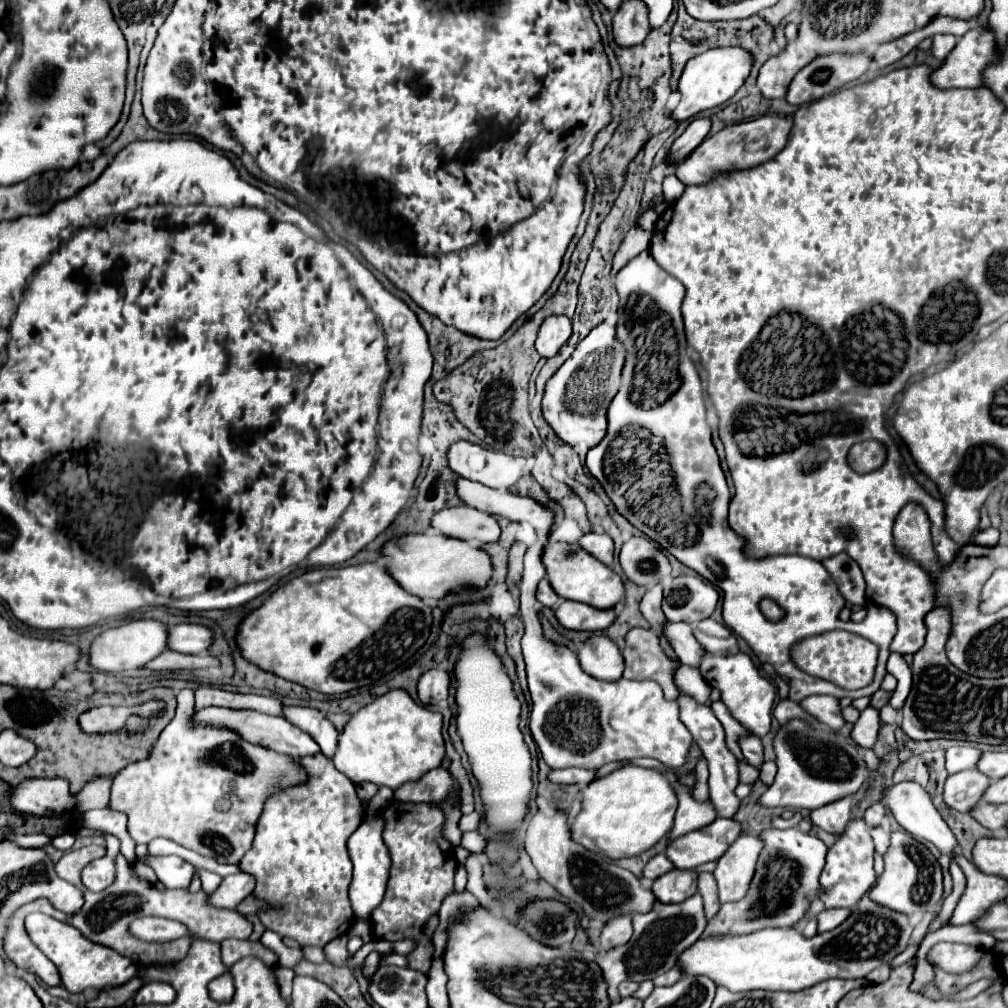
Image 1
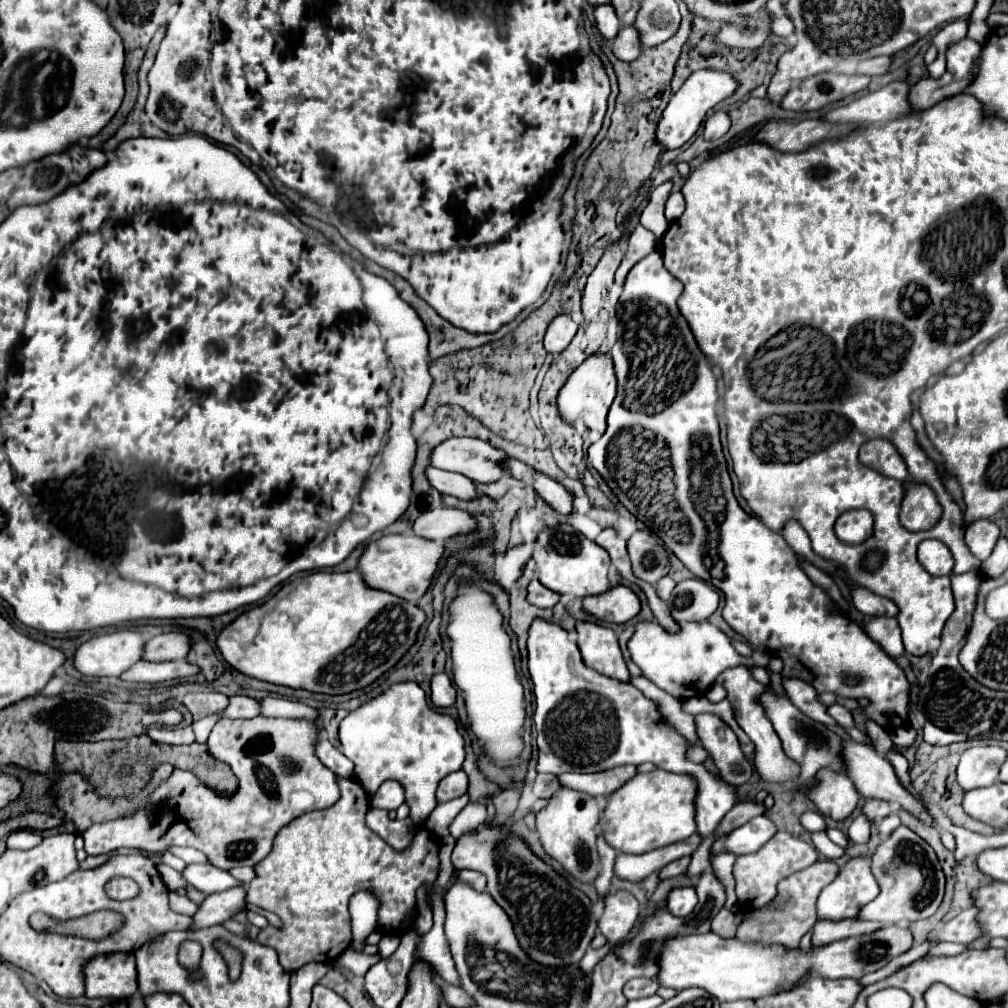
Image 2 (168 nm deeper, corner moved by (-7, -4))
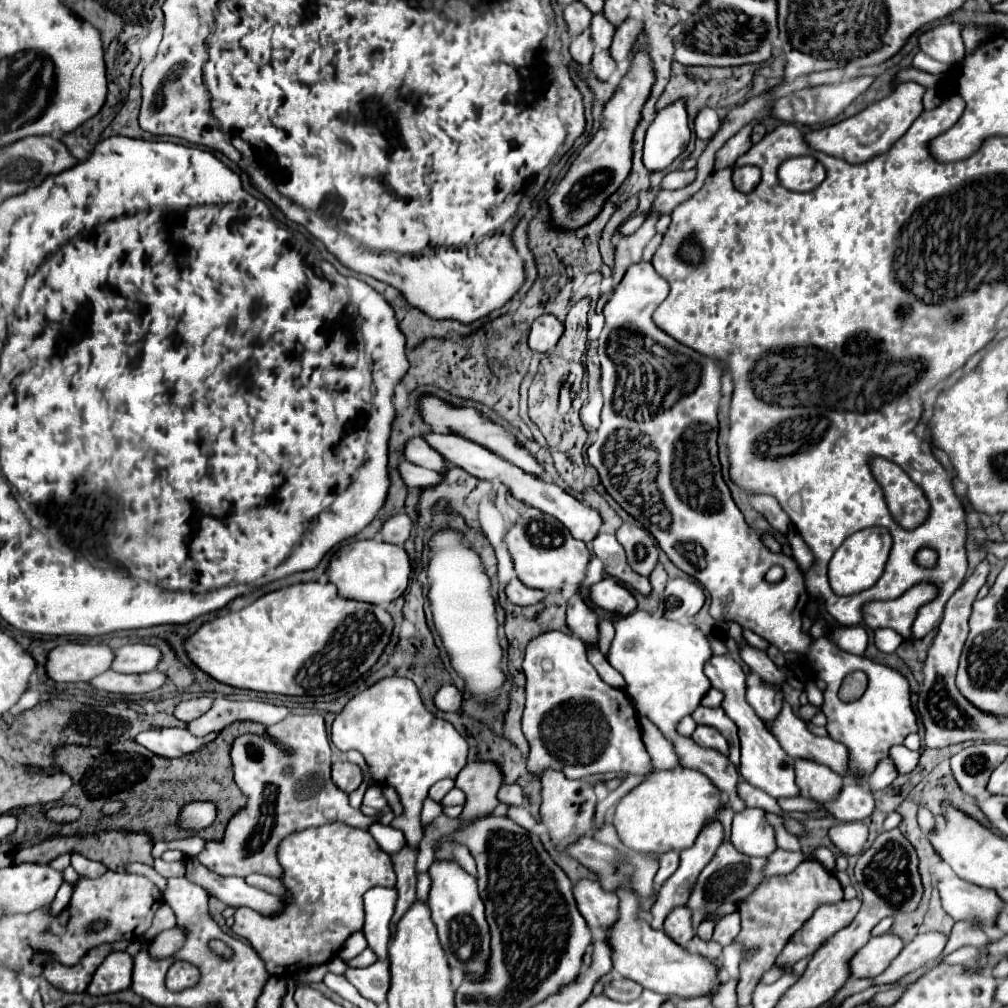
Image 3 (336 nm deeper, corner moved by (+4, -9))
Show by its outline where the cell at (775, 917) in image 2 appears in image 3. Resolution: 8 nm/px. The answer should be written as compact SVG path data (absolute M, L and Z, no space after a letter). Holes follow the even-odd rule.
M816 859L800 863L792 875L766 879L740 907L738 913L742 917L742 929L736 943L742 945L742 957L740 957L740 983L738 983L738 1005L748 1005L750 993L760 983L762 975L772 969L776 963L776 957L782 953L788 939L808 921L812 915L812 909L816 909L820 903L836 903L842 899L842 885L840 881L830 875ZM748 951L754 951L750 957L746 957Z

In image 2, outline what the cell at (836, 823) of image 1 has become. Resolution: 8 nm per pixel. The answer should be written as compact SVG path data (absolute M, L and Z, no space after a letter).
M823 770L823 774L819 774L819 786L805 794L823 816L835 820L845 820L859 802L859 792L851 778L847 778L847 774L831 774L831 770Z

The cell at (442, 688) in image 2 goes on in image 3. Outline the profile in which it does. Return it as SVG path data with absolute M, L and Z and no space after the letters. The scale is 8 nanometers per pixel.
M442 685L440 691L434 695L434 705L440 711L458 711L462 701L462 693L454 685Z

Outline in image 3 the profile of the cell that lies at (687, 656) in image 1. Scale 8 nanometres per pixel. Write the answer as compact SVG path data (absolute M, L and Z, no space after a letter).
M598 533L594 537L594 541L592 541L592 551L602 561L606 575L622 581L628 587L634 587L644 597L650 597L652 589L650 589L648 577L636 575L628 567L626 559L624 559L624 549L620 547L620 543L618 543L618 539L614 535L610 535L610 533Z

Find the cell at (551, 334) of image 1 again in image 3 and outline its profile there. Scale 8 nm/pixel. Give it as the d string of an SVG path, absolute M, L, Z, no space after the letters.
M554 315L538 317L530 331L530 339L528 339L530 349L536 353L552 351L552 347L556 347L556 343L558 343L562 331L564 331L564 325Z

